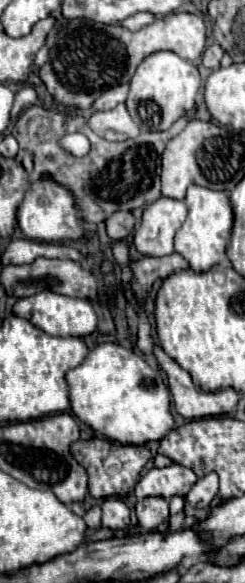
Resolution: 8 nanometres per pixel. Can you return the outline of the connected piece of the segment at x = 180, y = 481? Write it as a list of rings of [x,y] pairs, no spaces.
[[[173,463],[171,467],[163,467],[163,469],[149,469],[139,483],[135,485],[135,497],[137,499],[145,499],[151,495],[159,495],[163,499],[171,499],[173,495],[185,497],[189,493],[189,489],[195,485],[197,477],[191,469]]]

